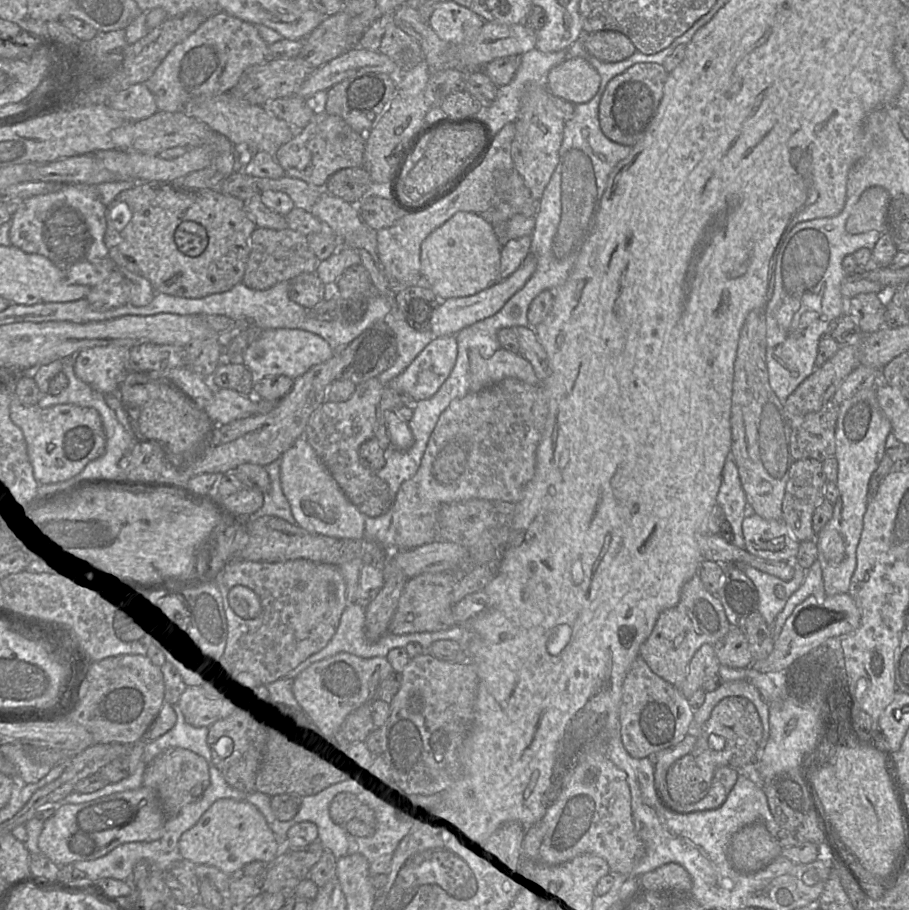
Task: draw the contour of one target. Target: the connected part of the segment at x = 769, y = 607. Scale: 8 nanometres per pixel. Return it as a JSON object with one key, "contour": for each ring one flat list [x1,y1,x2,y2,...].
{"contour":[[796,560,791,563,795,572,789,581,782,580,752,566,744,567,744,573,750,578,758,591,758,611,768,627,775,622,777,615,783,610,789,597,800,588,804,581,806,570,802,569]]}

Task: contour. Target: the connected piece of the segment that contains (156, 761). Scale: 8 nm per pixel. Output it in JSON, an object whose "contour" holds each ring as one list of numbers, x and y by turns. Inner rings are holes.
{"contour":[[169,748,157,755,146,768,142,776,142,786,152,788,167,818,176,816,181,808,189,803,199,801,209,786,210,776,206,760,184,748]]}

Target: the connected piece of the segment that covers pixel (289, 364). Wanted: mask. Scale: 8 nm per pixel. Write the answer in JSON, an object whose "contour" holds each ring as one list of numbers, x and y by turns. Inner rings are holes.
{"contour":[[263,329,259,338,254,341,243,354,242,363,252,372,253,382,257,378,261,379,266,376,288,376,296,379,303,375,313,366,321,364,330,359,336,351,329,345,329,343,317,334,301,329]]}

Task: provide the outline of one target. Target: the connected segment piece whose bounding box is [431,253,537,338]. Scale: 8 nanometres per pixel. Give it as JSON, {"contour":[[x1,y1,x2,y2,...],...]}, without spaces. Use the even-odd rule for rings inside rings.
{"contour":[[529,253,520,267,506,279,498,280,488,288,471,296,441,299,443,302,432,314,431,332,436,338,455,335,463,328,494,315,526,284,535,272,536,266,537,259]]}

